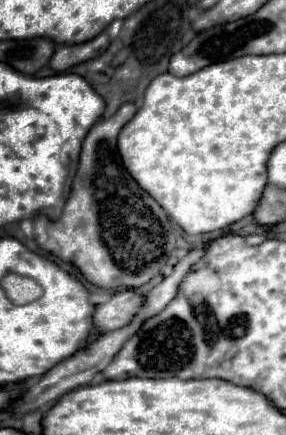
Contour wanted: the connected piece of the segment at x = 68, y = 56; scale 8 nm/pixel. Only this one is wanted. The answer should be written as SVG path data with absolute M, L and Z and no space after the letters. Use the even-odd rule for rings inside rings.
M102 32L100 36L96 36L96 40L88 40L84 44L74 44L74 46L56 46L52 58L50 58L50 68L56 72L66 72L68 68L86 62L90 58L100 56L106 48L108 48L110 40L108 36Z

